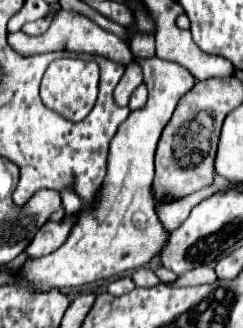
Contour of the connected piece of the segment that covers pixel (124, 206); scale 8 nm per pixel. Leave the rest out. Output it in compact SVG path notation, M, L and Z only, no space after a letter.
M157 56L135 58L143 68L149 100L141 110L129 114L129 118L117 130L109 146L107 176L95 204L79 214L67 242L53 254L39 260L27 260L19 270L19 278L35 282L39 288L69 288L97 282L117 276L125 270L137 270L159 254L169 234L163 230L151 194L153 182L153 156L163 128L171 120L175 106L195 86L195 76L181 68L181 64L165 62Z

